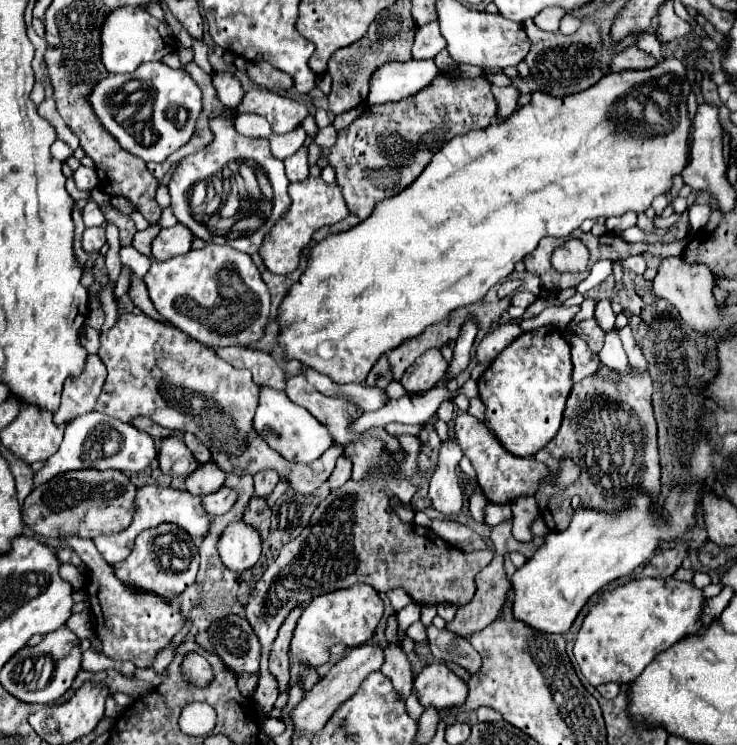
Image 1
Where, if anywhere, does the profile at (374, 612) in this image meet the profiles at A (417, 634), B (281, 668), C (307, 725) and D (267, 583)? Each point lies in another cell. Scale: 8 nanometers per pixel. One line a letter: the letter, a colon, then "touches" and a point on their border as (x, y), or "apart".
A: apart
B: touches (293, 632)
C: touches (360, 644)
D: touches (343, 588)

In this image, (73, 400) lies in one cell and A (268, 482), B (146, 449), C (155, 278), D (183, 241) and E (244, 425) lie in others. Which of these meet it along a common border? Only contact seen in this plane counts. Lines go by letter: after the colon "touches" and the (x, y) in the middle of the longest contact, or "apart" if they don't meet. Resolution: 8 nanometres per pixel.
A: apart
B: touches (80, 416)
C: apart
D: apart
E: touches (104, 380)

